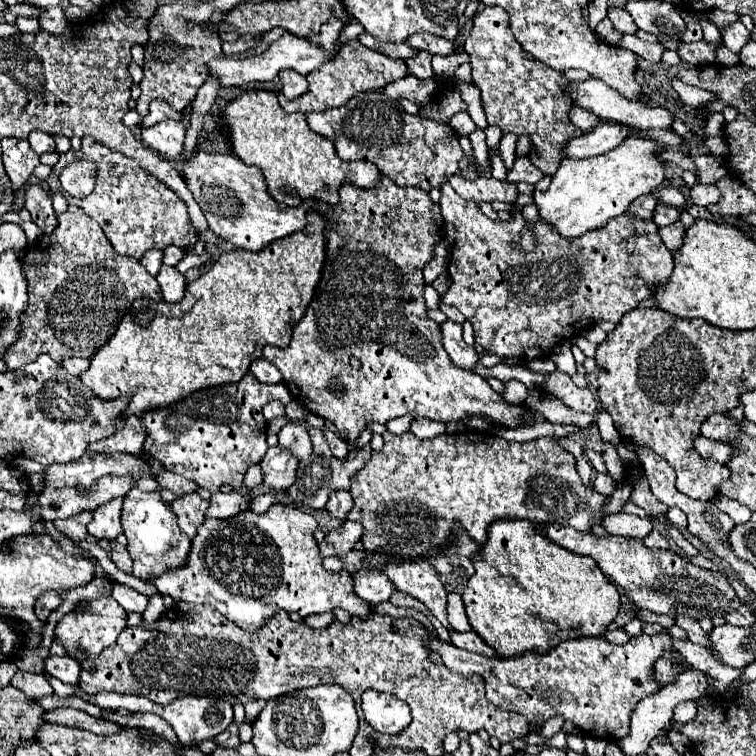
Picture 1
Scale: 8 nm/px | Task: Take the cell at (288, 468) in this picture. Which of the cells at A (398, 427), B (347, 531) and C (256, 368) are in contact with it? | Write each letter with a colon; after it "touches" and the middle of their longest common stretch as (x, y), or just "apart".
A: apart
B: apart
C: apart

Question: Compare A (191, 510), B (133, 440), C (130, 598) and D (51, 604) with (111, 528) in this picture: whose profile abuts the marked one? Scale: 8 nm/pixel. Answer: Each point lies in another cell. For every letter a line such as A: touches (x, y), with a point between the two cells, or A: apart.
A: apart
B: apart
C: apart
D: apart

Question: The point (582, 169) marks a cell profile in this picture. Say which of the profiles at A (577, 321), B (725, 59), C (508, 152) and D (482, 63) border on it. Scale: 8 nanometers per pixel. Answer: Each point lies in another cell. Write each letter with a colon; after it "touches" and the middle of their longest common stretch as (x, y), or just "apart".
A: touches (582, 233)
B: apart
C: apart
D: touches (559, 166)

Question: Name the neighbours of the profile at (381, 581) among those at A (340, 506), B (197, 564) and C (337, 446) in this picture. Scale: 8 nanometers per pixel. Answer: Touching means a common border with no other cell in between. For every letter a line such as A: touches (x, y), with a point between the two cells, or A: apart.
A: apart
B: touches (354, 593)
C: apart

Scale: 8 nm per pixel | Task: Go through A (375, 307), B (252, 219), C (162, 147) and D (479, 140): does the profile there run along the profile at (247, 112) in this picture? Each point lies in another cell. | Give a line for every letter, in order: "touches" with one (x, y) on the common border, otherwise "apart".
A: touches (341, 186)
B: touches (265, 183)
C: apart
D: apart

